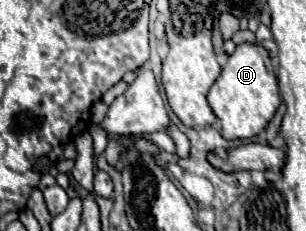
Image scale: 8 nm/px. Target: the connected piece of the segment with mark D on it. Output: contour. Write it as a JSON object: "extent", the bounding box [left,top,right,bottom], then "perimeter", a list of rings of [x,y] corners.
{"extent":[208,43,282,139],"perimeter":[[[248,43],[238,45],[228,57],[228,63],[222,67],[222,75],[210,87],[208,103],[222,123],[224,139],[250,139],[260,135],[282,103],[276,85],[276,69],[266,49]]]}

